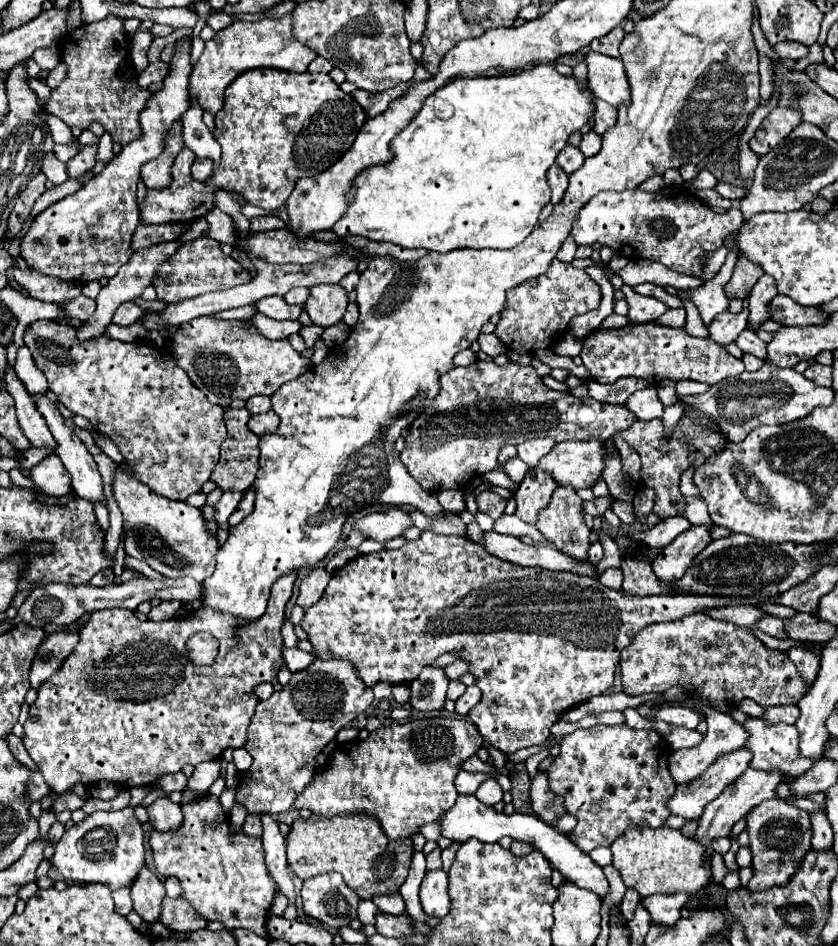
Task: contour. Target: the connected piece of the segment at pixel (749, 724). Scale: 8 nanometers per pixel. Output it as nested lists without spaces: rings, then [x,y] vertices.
[[[752,717],[752,719],[744,721],[742,725],[744,725],[744,729],[748,729],[748,735],[750,735],[744,747],[750,749],[752,755],[754,755],[752,761],[750,761],[750,765],[754,769],[770,771],[770,769],[778,767],[784,773],[788,773],[788,776],[799,777],[814,766],[815,760],[804,759],[798,753],[798,731],[796,731],[794,725],[788,725],[788,723],[772,725],[772,723],[766,723],[760,717]]]

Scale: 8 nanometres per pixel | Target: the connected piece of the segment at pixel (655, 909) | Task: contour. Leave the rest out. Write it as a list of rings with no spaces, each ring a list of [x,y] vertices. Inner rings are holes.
[[[652,895],[644,901],[652,921],[662,925],[674,925],[680,919],[680,909],[688,903],[688,895]]]

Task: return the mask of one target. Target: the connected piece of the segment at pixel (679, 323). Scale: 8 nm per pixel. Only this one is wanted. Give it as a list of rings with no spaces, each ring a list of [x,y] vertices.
[[[682,308],[669,309],[661,317],[655,320],[657,324],[681,328],[684,327],[686,322],[686,311]]]

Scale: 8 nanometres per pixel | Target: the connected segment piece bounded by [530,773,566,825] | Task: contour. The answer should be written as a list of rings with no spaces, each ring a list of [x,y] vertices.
[[[538,773],[532,779],[530,785],[530,799],[532,799],[532,809],[534,813],[544,819],[546,823],[552,825],[552,821],[556,821],[560,815],[564,815],[564,807],[562,807],[562,799],[558,795],[552,795],[550,787],[548,787],[548,777],[544,773]]]

